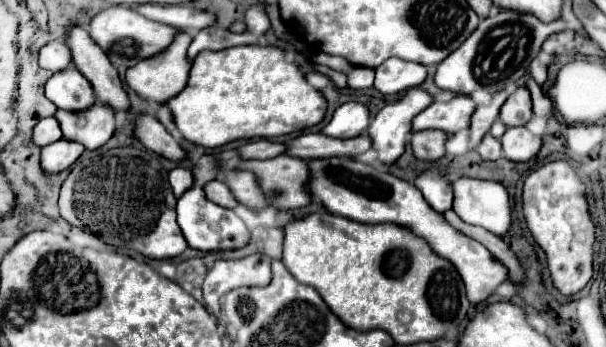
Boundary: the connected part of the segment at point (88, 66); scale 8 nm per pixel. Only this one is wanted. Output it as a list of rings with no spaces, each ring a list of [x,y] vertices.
[[[72,27],[66,35],[66,45],[72,51],[72,63],[90,81],[96,103],[110,103],[114,113],[130,109],[128,93],[112,67],[110,59],[102,55],[102,49],[90,39],[90,33],[82,27]]]

